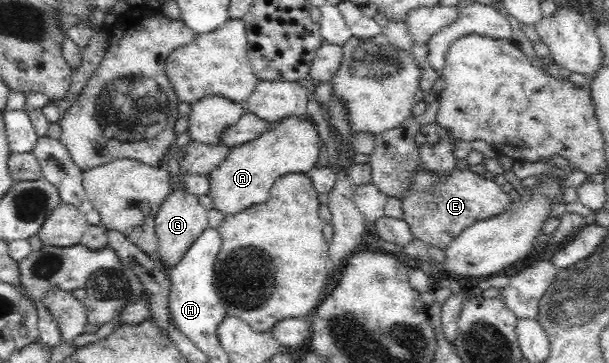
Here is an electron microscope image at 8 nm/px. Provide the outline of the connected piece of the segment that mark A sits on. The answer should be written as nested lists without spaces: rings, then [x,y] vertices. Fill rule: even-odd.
[[[308,116],[282,118],[270,123],[268,131],[240,146],[232,147],[230,154],[207,174],[213,208],[224,216],[238,214],[250,206],[268,200],[270,189],[277,178],[292,173],[307,173],[314,168],[322,148],[316,125]]]

